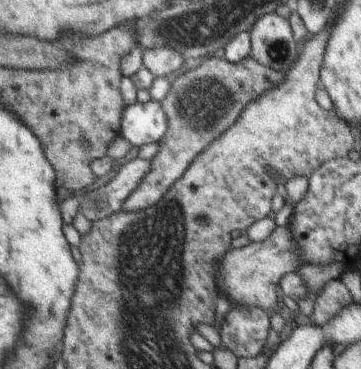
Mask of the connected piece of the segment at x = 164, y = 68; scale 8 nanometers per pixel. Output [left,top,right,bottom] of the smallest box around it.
[142,44,184,78]

